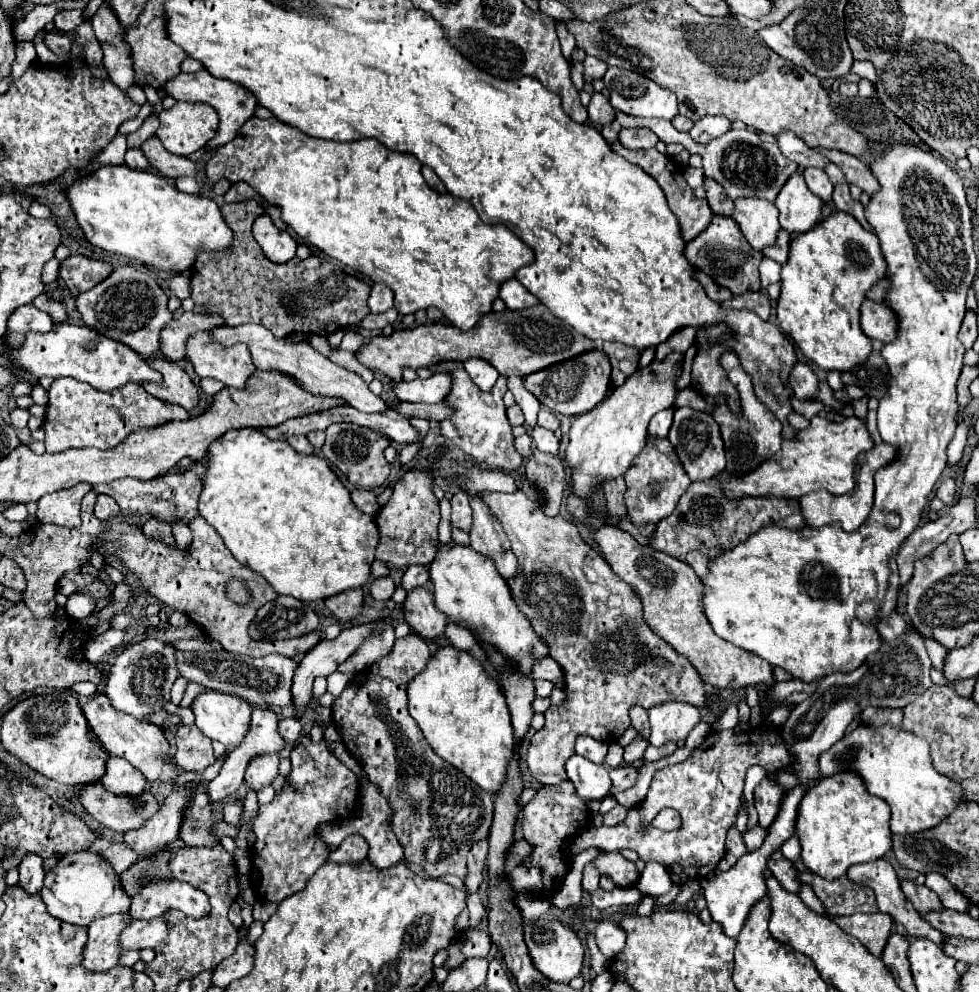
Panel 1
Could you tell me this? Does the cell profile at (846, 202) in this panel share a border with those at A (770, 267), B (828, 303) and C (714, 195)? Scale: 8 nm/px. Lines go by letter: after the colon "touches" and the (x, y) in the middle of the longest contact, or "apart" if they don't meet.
A: apart
B: touches (849, 214)
C: apart

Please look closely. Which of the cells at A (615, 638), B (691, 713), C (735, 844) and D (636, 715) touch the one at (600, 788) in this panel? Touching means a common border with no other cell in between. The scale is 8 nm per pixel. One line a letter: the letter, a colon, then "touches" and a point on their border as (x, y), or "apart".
A: touches (564, 766)
B: apart
C: apart
D: apart

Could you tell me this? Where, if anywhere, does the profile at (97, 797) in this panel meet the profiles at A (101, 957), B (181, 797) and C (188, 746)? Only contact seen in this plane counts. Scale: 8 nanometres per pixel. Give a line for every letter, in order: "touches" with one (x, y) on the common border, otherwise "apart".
A: apart
B: touches (145, 821)
C: apart

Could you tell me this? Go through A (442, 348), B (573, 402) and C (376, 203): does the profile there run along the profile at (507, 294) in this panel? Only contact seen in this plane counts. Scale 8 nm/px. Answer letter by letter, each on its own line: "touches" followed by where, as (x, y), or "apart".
A: touches (523, 308)
B: apart
C: touches (501, 283)

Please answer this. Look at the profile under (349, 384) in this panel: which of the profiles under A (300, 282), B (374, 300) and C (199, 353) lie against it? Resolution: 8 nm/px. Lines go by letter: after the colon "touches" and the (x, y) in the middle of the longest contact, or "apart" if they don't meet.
A: touches (259, 324)
B: apart
C: touches (234, 344)

